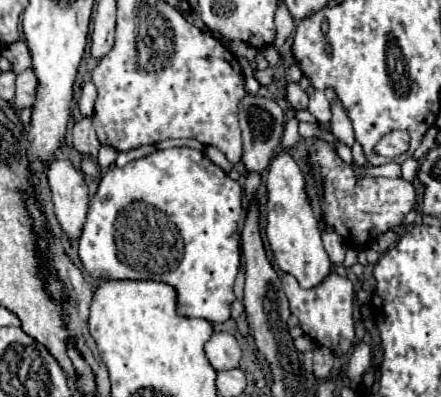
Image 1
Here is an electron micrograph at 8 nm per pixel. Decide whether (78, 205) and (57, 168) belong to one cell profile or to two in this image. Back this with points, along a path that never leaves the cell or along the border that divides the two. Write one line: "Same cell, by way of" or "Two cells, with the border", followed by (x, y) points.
Same cell, by way of (71, 206)

